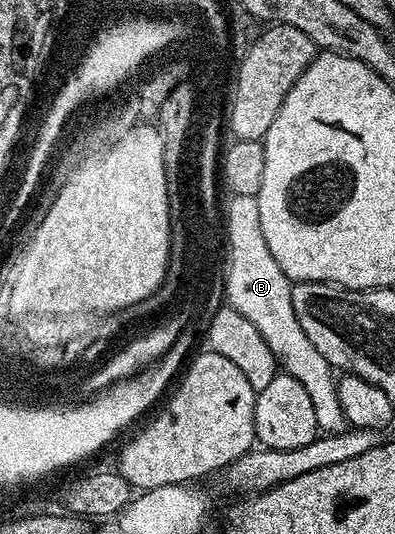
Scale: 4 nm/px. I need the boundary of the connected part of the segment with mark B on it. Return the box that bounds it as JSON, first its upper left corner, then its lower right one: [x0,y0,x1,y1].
[224,195,346,433]

